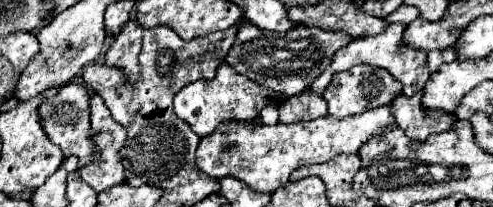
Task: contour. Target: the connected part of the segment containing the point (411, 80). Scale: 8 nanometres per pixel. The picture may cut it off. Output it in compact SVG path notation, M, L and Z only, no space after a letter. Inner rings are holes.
M393 24L389 26L385 32L377 34L377 36L369 36L369 38L355 38L351 40L347 46L339 48L335 52L335 56L331 58L331 64L327 66L327 70L323 74L319 74L313 84L309 86L309 90L313 94L323 94L323 90L329 86L331 78L339 72L347 72L351 70L353 66L361 66L361 64L369 64L369 66L377 66L377 68L385 68L389 70L389 74L399 80L405 88L405 96L413 96L417 90L423 90L425 82L429 80L429 70L427 70L427 54L425 52L419 52L419 50L413 50L409 46L403 48L401 44L401 32L405 30L405 24Z

